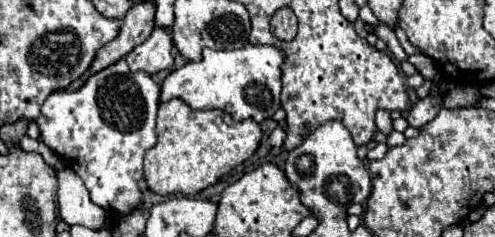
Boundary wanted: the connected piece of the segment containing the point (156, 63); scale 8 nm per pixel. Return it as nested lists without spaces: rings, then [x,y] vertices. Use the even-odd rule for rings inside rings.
[[[156,27],[152,35],[126,55],[130,71],[146,71],[148,75],[172,67],[172,37],[166,29]]]

